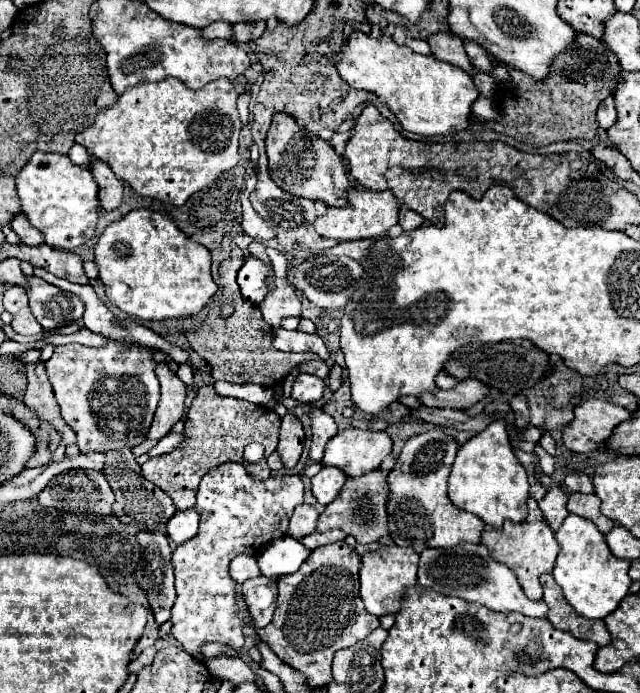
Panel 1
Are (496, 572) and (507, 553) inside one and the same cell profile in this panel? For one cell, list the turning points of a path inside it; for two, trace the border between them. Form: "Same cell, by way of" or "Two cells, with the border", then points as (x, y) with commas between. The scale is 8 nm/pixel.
Two cells, with the border (480, 543), (483, 543), (490, 550), (491, 556), (497, 562), (502, 562), (515, 573), (527, 598), (534, 601), (542, 599)

